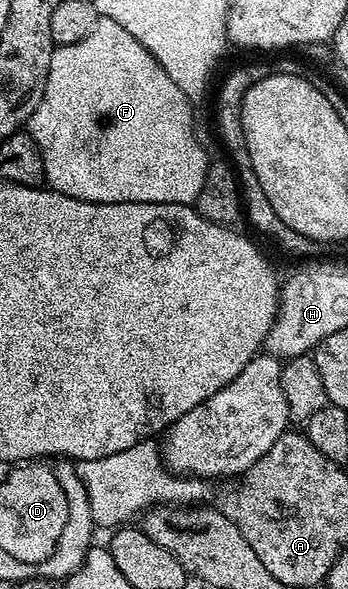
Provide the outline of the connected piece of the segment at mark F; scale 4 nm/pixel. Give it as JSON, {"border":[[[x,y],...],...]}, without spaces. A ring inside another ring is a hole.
{"border":[[[101,17],[97,21],[97,25],[93,25],[93,29],[89,29],[89,33],[85,33],[85,37],[64,47],[56,46],[55,50],[51,52],[45,93],[41,97],[41,105],[37,105],[37,109],[31,115],[29,134],[33,141],[37,141],[37,145],[41,149],[46,186],[65,197],[73,197],[77,201],[86,203],[194,204],[201,193],[201,185],[205,185],[209,158],[207,159],[206,149],[199,144],[199,139],[195,136],[195,115],[191,110],[193,110],[191,100],[185,93],[181,93],[177,81],[173,81],[173,77],[169,77],[169,73],[156,61],[153,53],[149,53],[149,49],[145,49],[145,45],[141,45],[141,41],[137,41],[137,37],[133,37],[133,33],[129,33],[129,29],[117,25],[117,21]]]}

